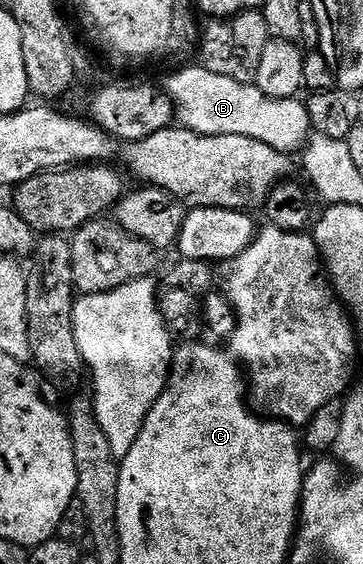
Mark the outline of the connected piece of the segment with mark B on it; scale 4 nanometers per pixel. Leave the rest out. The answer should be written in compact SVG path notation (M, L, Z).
M201 64L173 75L165 85L165 92L175 104L178 121L198 134L249 136L253 140L261 140L261 144L269 144L269 148L295 152L312 133L306 105L298 97L270 98L250 82L217 76Z

